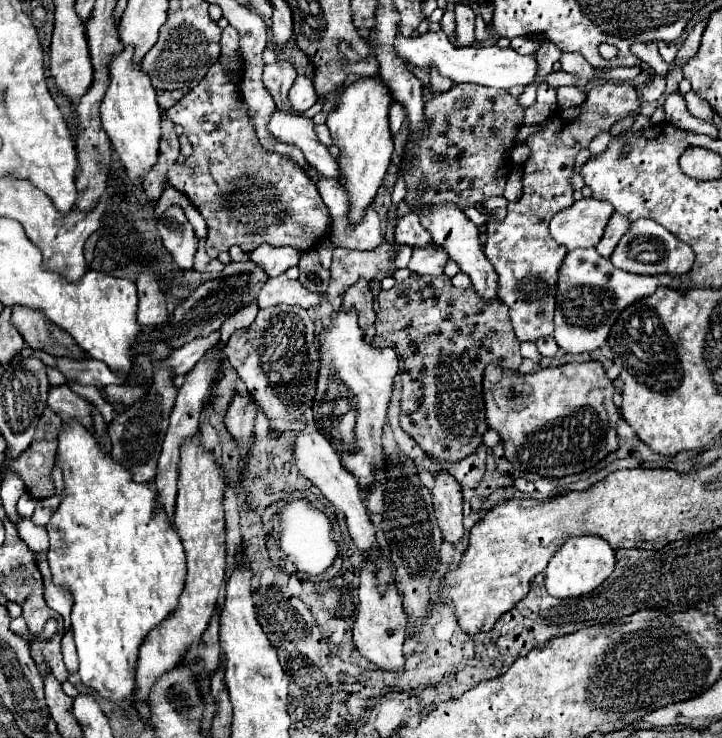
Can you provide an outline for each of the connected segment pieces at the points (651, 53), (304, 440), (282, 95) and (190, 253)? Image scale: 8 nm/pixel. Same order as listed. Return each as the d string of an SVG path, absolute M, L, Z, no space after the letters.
M635 43L635 45L631 47L631 51L633 51L635 57L639 57L641 61L645 61L655 73L663 75L663 73L669 71L669 65L661 59L661 55L659 55L655 43Z
M299 431L297 443L295 443L295 463L297 463L299 473L305 475L305 477L323 493L323 497L325 497L331 505L335 505L339 511L345 513L349 535L351 535L353 543L357 545L357 549L359 549L369 561L375 563L375 569L377 569L377 587L379 587L381 593L385 593L387 583L389 583L391 577L393 577L393 571L391 571L391 565L383 559L381 549L377 547L375 527L371 525L371 519L369 519L369 513L367 513L367 507L365 507L365 501L363 501L363 493L359 491L359 485L357 485L357 479L341 465L341 459L339 459L337 451L331 447L331 443L329 443L323 435L317 435L317 433Z
M277 59L273 65L265 65L263 67L263 83L267 87L267 91L273 95L277 109L285 109L285 113L295 113L295 109L289 105L285 87L291 87L293 81L297 77L295 65L291 65L291 61L285 59Z
M171 207L159 221L159 233L163 237L163 245L173 255L175 263L181 269L193 269L193 259L197 253L197 235L193 233L191 223L183 215L179 207Z

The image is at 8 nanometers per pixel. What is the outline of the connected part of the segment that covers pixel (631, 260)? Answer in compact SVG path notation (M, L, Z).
M639 219L631 225L631 229L621 237L619 245L615 247L611 255L611 263L623 271L629 273L639 273L639 275L683 275L689 273L693 267L693 249L689 245L681 243L669 229L663 225L649 221L649 219Z

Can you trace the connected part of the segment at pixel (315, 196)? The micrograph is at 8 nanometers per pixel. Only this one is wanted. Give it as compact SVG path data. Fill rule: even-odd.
M217 61L195 89L165 111L175 125L185 129L193 145L193 155L185 163L171 165L169 185L185 193L205 217L209 229L205 249L213 259L233 245L239 245L245 253L263 243L295 247L301 253L311 251L329 233L329 209L325 209L315 183L293 159L261 147L241 101L241 79L229 77L227 71ZM219 183L233 183L233 199Z

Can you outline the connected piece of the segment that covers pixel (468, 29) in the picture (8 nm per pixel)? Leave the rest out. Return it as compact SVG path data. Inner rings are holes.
M461 1L455 3L455 15L457 15L457 29L455 29L455 45L457 47L469 47L475 39L475 11L471 5L465 5Z

